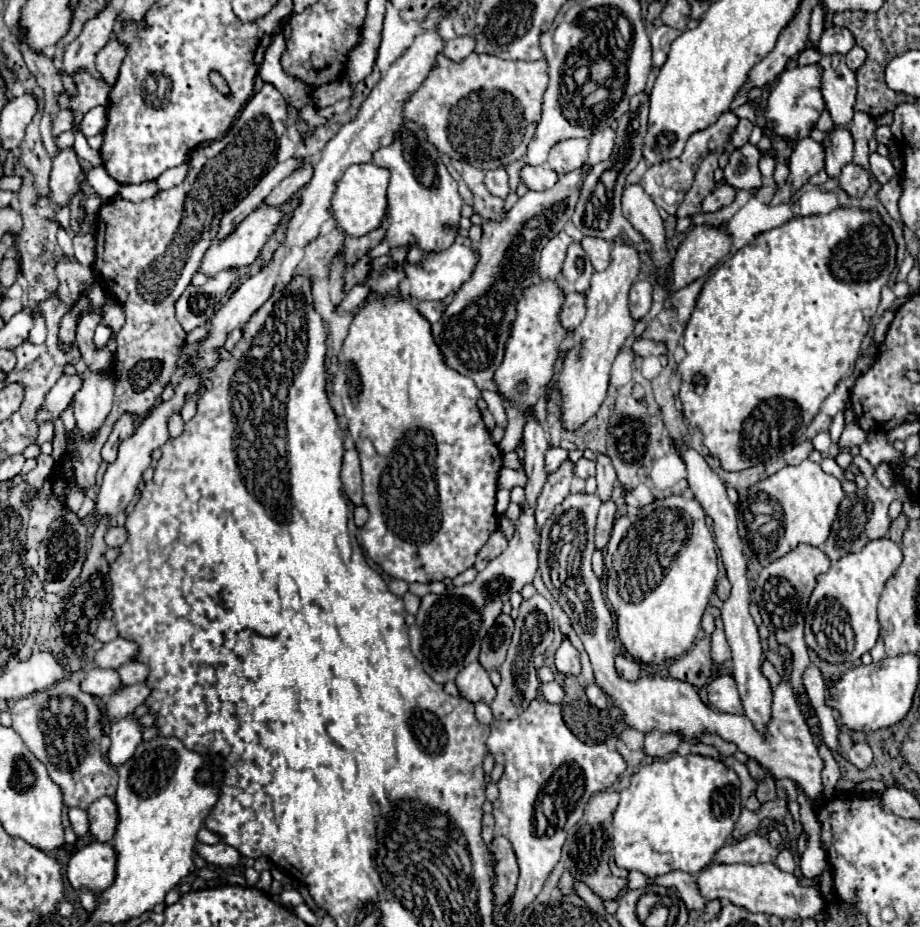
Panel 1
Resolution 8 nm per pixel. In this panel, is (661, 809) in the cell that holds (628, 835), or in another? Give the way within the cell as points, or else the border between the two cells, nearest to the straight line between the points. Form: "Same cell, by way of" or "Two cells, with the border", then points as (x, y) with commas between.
Same cell, by way of (643, 819)

